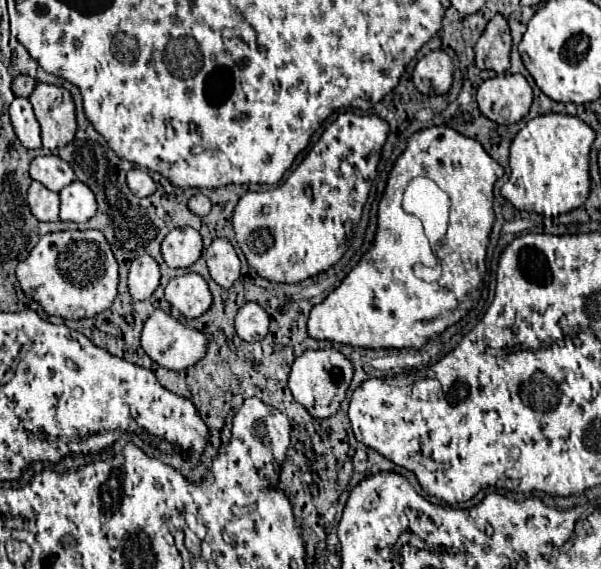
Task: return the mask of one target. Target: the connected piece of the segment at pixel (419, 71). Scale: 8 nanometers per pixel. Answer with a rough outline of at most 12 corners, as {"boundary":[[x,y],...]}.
{"boundary":[[443,50],[423,56],[413,84],[425,96],[445,94],[453,60]]}

